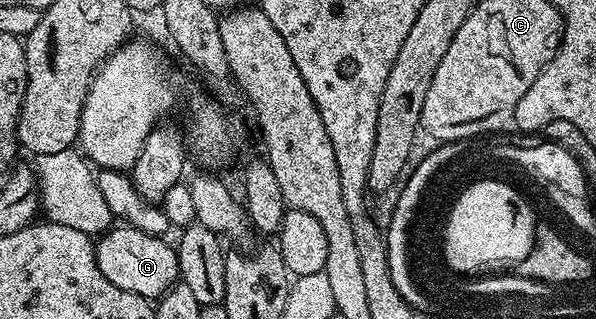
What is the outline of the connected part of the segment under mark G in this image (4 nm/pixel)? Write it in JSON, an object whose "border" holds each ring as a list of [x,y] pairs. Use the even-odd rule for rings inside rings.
{"border":[[[114,225],[95,242],[99,272],[103,272],[115,288],[123,288],[123,292],[135,292],[135,296],[150,300],[160,299],[179,278],[176,249],[165,241],[164,237],[149,235],[130,225]]]}

